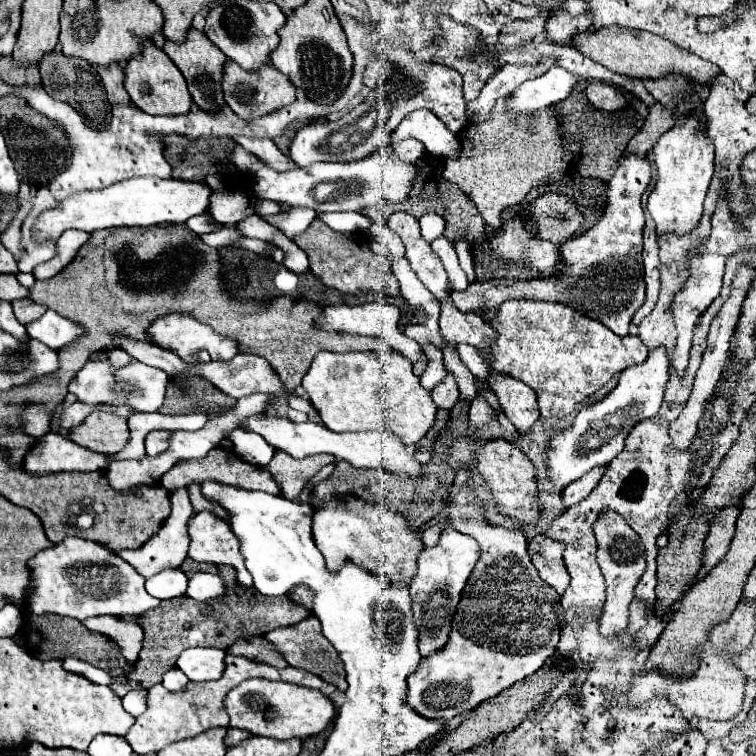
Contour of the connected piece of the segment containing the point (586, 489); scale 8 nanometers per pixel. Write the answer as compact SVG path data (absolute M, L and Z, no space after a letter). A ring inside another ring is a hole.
M591 470L591 474L585 474L583 478L579 478L579 482L571 482L571 486L567 486L567 490L561 492L563 504L567 508L579 504L597 486L599 476L603 476L603 470Z

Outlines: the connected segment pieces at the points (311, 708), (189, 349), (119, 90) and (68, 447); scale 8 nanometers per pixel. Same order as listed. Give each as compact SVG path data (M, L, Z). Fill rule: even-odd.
M251 678L235 686L225 696L225 710L231 718L229 722L231 728L239 728L255 736L269 736L279 740L287 740L287 738L303 740L307 736L319 734L321 730L327 728L327 724L335 716L335 704L321 692L297 684L271 682L265 678Z
M169 314L165 318L159 318L149 334L157 346L173 350L189 364L195 364L193 354L197 350L208 351L214 361L230 360L239 352L237 340L215 334L211 328L199 324L191 316Z
M111 64L109 68L99 68L96 70L113 70L111 74L101 74L101 80L103 80L103 86L105 86L105 92L109 96L109 102L111 104L125 104L129 106L131 104L131 98L123 86L123 80L125 80L125 72L119 64Z
M51 432L25 456L25 470L31 474L49 474L61 470L105 470L110 462L111 454L89 450L59 432Z

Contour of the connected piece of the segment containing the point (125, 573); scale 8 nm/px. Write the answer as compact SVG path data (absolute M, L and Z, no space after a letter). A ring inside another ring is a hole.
M71 536L63 544L55 544L39 552L31 562L31 584L25 600L35 614L59 614L77 620L89 616L141 616L161 604L145 590L145 578L113 550L101 542Z

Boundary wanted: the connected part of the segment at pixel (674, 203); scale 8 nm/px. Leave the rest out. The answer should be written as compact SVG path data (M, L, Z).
M687 116L681 126L673 126L659 138L653 156L657 164L657 184L649 194L647 210L657 224L657 236L665 232L687 234L701 220L703 200L713 176L713 146L707 132L695 116Z

